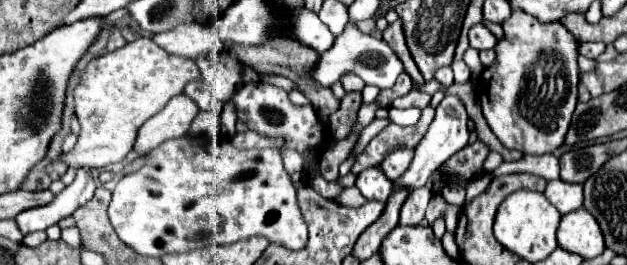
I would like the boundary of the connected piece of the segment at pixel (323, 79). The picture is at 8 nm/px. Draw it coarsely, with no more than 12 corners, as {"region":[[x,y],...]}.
{"region":[[346,26],[312,76],[330,86],[346,72],[392,88],[404,66],[380,38]]}

